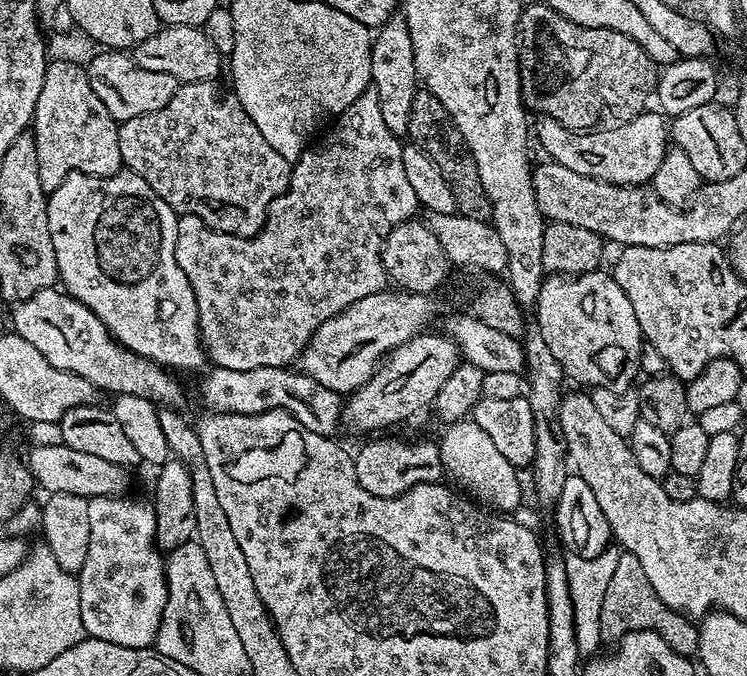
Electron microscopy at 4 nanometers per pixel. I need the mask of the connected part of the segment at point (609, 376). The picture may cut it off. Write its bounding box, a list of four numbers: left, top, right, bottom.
[534,271,641,390]

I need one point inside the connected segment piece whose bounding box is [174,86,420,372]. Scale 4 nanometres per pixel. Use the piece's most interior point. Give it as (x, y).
(260, 298)

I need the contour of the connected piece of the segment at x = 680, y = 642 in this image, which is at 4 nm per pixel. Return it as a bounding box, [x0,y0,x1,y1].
[600,551,697,658]

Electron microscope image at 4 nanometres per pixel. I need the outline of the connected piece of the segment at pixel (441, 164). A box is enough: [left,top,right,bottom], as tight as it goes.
[407,90,492,221]

